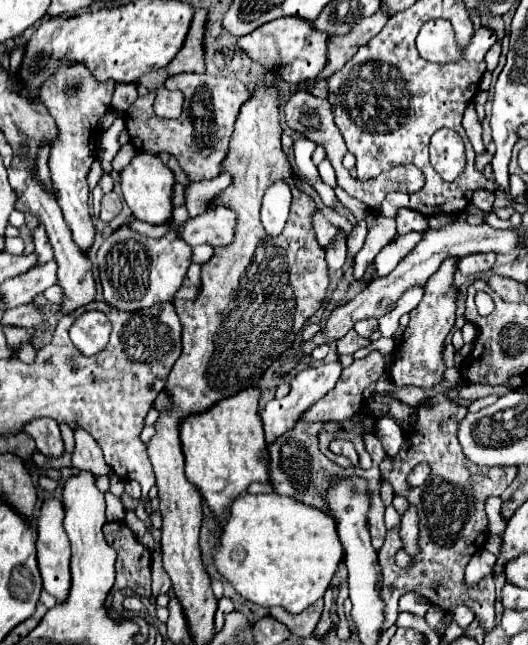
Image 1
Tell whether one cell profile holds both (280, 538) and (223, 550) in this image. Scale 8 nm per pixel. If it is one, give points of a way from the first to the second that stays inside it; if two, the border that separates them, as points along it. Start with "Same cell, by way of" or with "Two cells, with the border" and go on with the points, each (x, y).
Same cell, by way of (278, 536)

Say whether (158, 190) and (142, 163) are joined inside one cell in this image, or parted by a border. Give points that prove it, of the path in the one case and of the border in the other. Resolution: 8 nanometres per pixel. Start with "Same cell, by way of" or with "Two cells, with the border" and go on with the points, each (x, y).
Same cell, by way of (150, 177)

